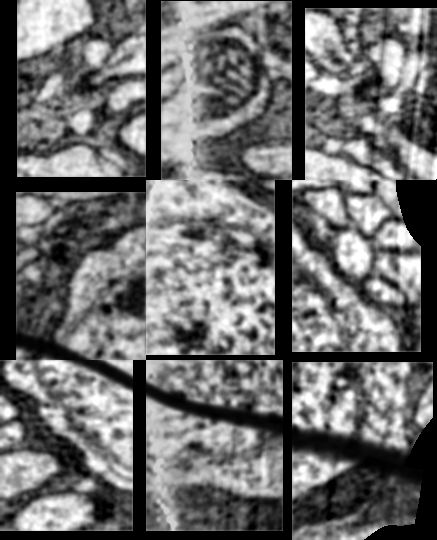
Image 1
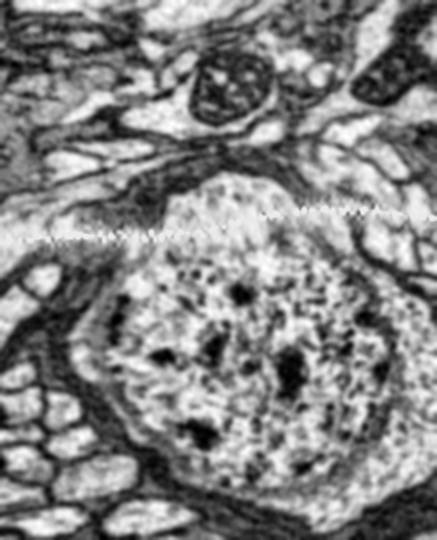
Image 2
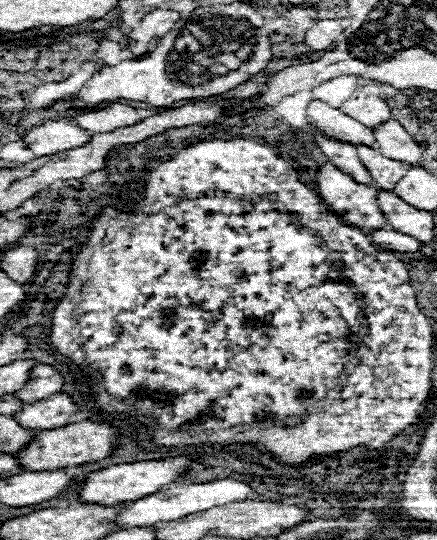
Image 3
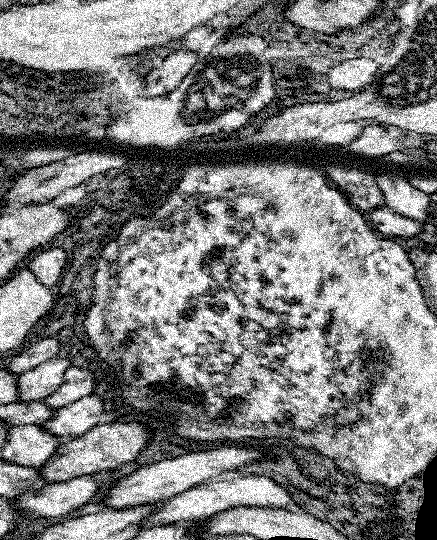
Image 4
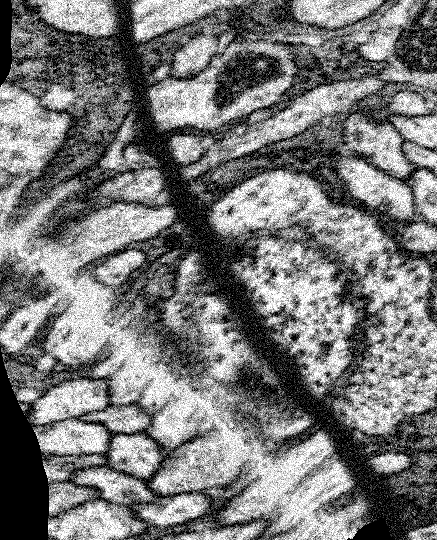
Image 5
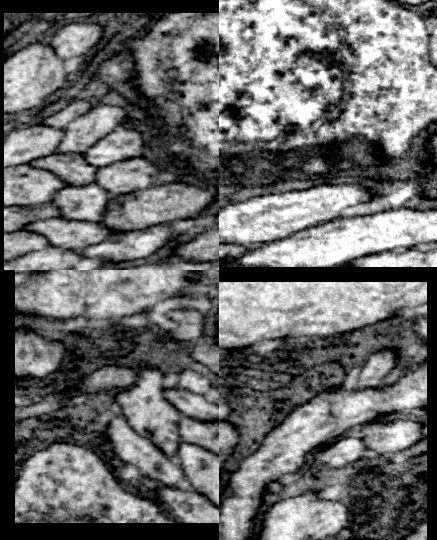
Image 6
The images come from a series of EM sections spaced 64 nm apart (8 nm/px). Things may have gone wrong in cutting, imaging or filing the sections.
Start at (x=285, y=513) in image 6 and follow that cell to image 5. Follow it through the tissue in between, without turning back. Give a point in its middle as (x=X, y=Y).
(x=103, y=234)

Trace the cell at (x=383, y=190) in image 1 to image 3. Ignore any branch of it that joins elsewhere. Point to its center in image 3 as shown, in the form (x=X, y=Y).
(x=394, y=141)

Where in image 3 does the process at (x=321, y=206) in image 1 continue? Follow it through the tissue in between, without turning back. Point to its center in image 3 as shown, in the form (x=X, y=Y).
(x=345, y=157)

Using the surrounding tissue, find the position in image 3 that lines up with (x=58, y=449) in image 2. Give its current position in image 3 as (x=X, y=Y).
(x=20, y=421)

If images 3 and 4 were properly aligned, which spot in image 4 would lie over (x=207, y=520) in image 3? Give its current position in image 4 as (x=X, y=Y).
(x=224, y=519)

